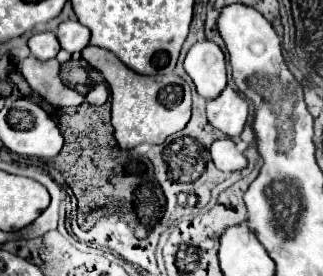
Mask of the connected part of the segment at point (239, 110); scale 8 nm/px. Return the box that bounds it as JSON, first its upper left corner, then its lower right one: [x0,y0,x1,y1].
[207,86,249,138]

